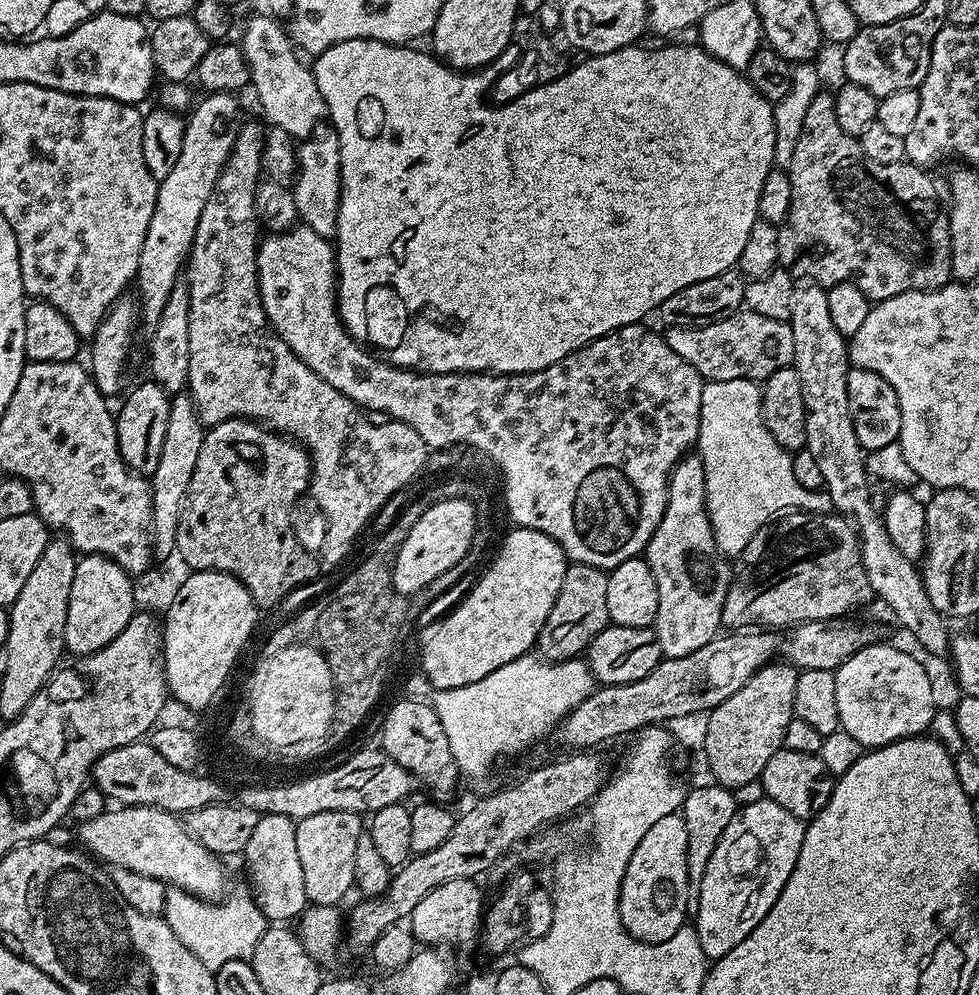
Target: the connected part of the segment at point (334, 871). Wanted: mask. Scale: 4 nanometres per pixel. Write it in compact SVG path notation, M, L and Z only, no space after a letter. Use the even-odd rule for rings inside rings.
M330 810L329 812L323 812L322 814L310 814L310 818L299 821L296 824L296 834L297 834L297 846L298 846L298 859L301 862L303 881L306 888L306 898L309 905L313 904L331 904L333 906L339 905L340 899L347 894L348 891L353 891L356 879L354 878L354 849L358 846L358 838L365 835L366 824L362 819L361 813L358 812L343 812L342 810Z

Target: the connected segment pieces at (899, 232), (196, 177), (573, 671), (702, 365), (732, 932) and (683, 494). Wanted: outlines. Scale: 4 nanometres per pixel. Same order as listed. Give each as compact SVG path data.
M822 90L814 98L814 102L810 102L809 108L806 110L806 118L802 122L802 134L798 134L798 142L794 146L794 154L792 155L792 161L788 163L786 169L786 175L790 186L792 187L792 197L790 198L790 206L788 207L788 217L784 220L783 224L779 225L778 236L778 254L779 254L779 267L788 269L796 278L807 278L811 283L822 284L825 286L831 286L834 284L853 284L858 286L858 290L862 290L862 294L867 296L869 300L873 302L879 302L886 298L894 298L898 294L906 294L907 292L929 292L935 288L943 288L945 284L949 283L953 279L952 275L952 235L950 234L950 226L948 225L948 212L945 209L940 209L940 200L936 197L936 184L928 177L929 173L925 169L907 162L901 162L898 164L891 164L890 166L881 166L879 162L870 162L870 158L866 158L862 154L862 148L860 146L859 139L850 134L846 134L846 130L842 130L842 126L838 126L838 120L834 114L834 102L836 101L835 95L831 91Z
M209 92L203 97L205 100L198 99L195 101L194 107L187 113L184 120L184 133L182 134L182 154L178 154L178 162L174 162L174 170L170 170L170 174L166 174L166 178L159 181L158 184L158 198L156 199L156 205L154 206L154 218L150 218L150 226L146 230L146 242L142 242L142 258L138 262L138 270L136 271L136 278L134 281L134 289L140 295L138 299L138 320L142 325L145 333L151 334L154 330L154 326L158 326L158 317L162 315L162 309L166 306L166 298L170 298L170 290L174 290L178 287L179 278L182 276L182 269L185 267L188 259L189 252L192 251L192 243L194 242L194 234L198 230L198 222L202 218L204 213L204 207L207 206L209 200L213 199L216 191L216 182L220 178L221 172L224 171L224 165L228 163L228 155L232 152L232 147L236 141L238 135L238 125L240 120L240 104L236 101L237 97L231 92Z
M529 654L527 656L520 656L514 662L510 662L506 666L502 666L498 670L494 670L490 674L486 674L486 678L482 678L478 682L470 682L461 688L437 688L431 694L430 703L432 709L438 714L438 722L442 722L442 730L446 734L446 742L450 742L450 754L454 754L454 762L457 769L461 773L464 772L468 776L473 776L474 779L480 780L492 768L492 763L495 762L499 756L512 756L515 752L524 752L531 744L536 744L544 735L551 733L556 725L564 719L568 713L574 710L574 706L578 706L578 702L582 702L594 691L594 677L591 670L589 670L587 663L583 659L577 658L575 660L545 660L536 654Z
M747 310L730 314L730 318L722 318L722 322L710 326L668 328L663 337L670 350L674 350L678 358L690 362L705 381L746 379L763 382L770 374L789 367L794 358L794 330L787 320L762 318L762 314Z
M759 799L750 801L745 808L743 805L730 826L722 830L722 838L718 838L718 846L714 846L710 862L706 862L706 874L702 874L694 927L702 950L712 962L730 954L766 918L770 906L778 902L794 862L798 862L798 850L802 850L805 821L790 814L790 810L782 810L778 802Z
M696 454L685 456L668 478L668 501L648 543L646 559L658 586L658 614L654 627L661 653L667 658L682 658L686 654L694 654L694 650L702 650L702 646L716 639L721 631L722 608L728 587L732 584L734 568L722 555L712 532L704 498L703 462Z

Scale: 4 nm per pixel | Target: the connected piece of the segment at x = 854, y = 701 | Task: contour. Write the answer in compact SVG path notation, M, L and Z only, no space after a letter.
M881 642L879 644L872 644L868 648L858 650L858 654L854 654L850 657L845 664L840 665L835 669L836 681L834 682L834 690L838 697L838 718L840 719L840 728L849 735L853 736L863 745L865 749L871 750L873 748L881 748L884 744L893 744L895 740L905 740L907 736L919 736L927 733L932 727L932 719L938 711L938 705L936 705L936 696L932 693L932 680L928 677L928 672L911 656L908 652L903 652L900 648L891 648L888 642Z

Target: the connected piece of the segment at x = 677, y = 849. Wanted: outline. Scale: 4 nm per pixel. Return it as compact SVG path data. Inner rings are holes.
M680 812L666 814L650 830L646 830L642 842L638 842L638 847L634 854L630 854L630 866L626 866L622 886L620 887L620 901L618 910L620 911L620 921L622 926L636 940L641 940L647 944L657 944L666 942L678 934L680 928L685 927L690 913L686 910L686 822Z

